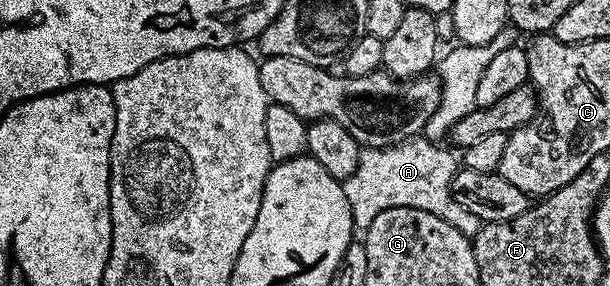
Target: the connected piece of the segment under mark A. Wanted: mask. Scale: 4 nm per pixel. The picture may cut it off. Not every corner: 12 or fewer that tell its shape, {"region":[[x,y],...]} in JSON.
{"region":[[509,32],[440,59],[441,99],[424,135],[364,147],[342,183],[354,227],[419,208],[472,239],[482,221],[454,200],[444,139]]}

